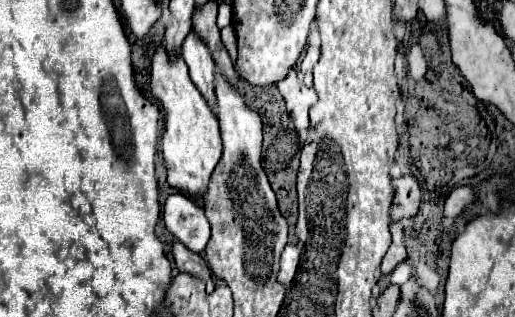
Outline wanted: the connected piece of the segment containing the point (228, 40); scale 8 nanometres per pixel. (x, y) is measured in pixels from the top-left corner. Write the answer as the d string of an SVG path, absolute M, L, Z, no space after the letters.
M228 25L228 27L222 29L222 43L228 49L230 57L236 61L238 59L238 45L236 45L236 39L234 39L234 27L232 25Z

